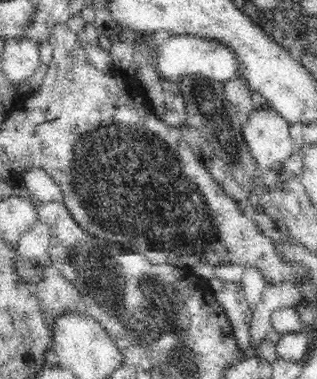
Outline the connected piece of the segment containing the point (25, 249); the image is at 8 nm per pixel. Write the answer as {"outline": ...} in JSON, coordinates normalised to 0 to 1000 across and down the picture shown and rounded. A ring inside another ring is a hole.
{"outline":[[[120,580],[101,602],[91,602],[50,639],[57,675],[88,686],[101,697],[142,702],[148,665],[158,654],[158,612],[151,594]]]}

